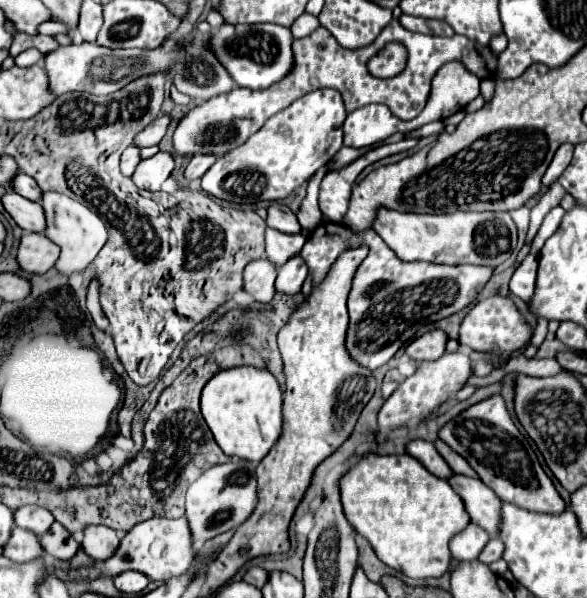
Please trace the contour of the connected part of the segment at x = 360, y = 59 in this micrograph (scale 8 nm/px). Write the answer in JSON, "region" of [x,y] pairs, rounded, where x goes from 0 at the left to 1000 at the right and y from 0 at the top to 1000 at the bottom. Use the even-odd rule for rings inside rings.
{"region":[[[668,33],[647,60],[606,84],[583,80],[572,64],[555,50],[555,47],[538,47],[528,60],[508,64],[497,74],[501,87],[501,110],[497,120],[487,124],[487,130],[467,137],[460,147],[450,151],[422,151],[422,147],[399,147],[385,157],[365,161],[351,167],[348,174],[320,184],[293,227],[296,254],[307,261],[330,261],[330,258],[385,258],[409,241],[416,241],[433,221],[446,214],[446,207],[474,191],[477,184],[491,181],[501,167],[514,164],[521,154],[542,151],[542,147],[569,147],[583,157],[589,187],[600,187],[613,177],[647,171],[658,174],[671,194],[685,201],[702,201],[709,197],[729,167],[733,157],[733,140],[743,120],[763,107],[763,104],[787,104],[797,120],[811,124],[814,130],[838,130],[845,124],[845,90],[835,80],[825,80],[794,60],[770,60],[770,64],[753,64],[753,60],[726,60],[726,57],[709,57],[692,50],[678,33]],[[664,70],[681,70],[695,84],[695,104],[692,114],[671,127],[671,130],[641,130],[627,117],[627,100],[641,94],[658,74]]]}

